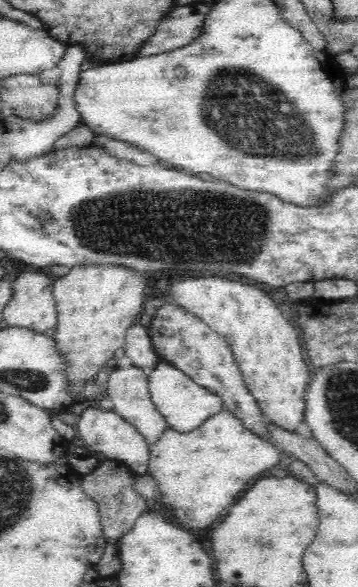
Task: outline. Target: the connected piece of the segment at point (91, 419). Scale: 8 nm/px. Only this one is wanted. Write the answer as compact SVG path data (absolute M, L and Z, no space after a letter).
M93 404L86 408L77 423L74 424L77 435L84 439L90 446L92 453L100 452L106 459L116 460L128 467L128 470L137 476L144 476L148 470L150 460L150 448L148 441L144 439L136 428L118 416L106 404Z

